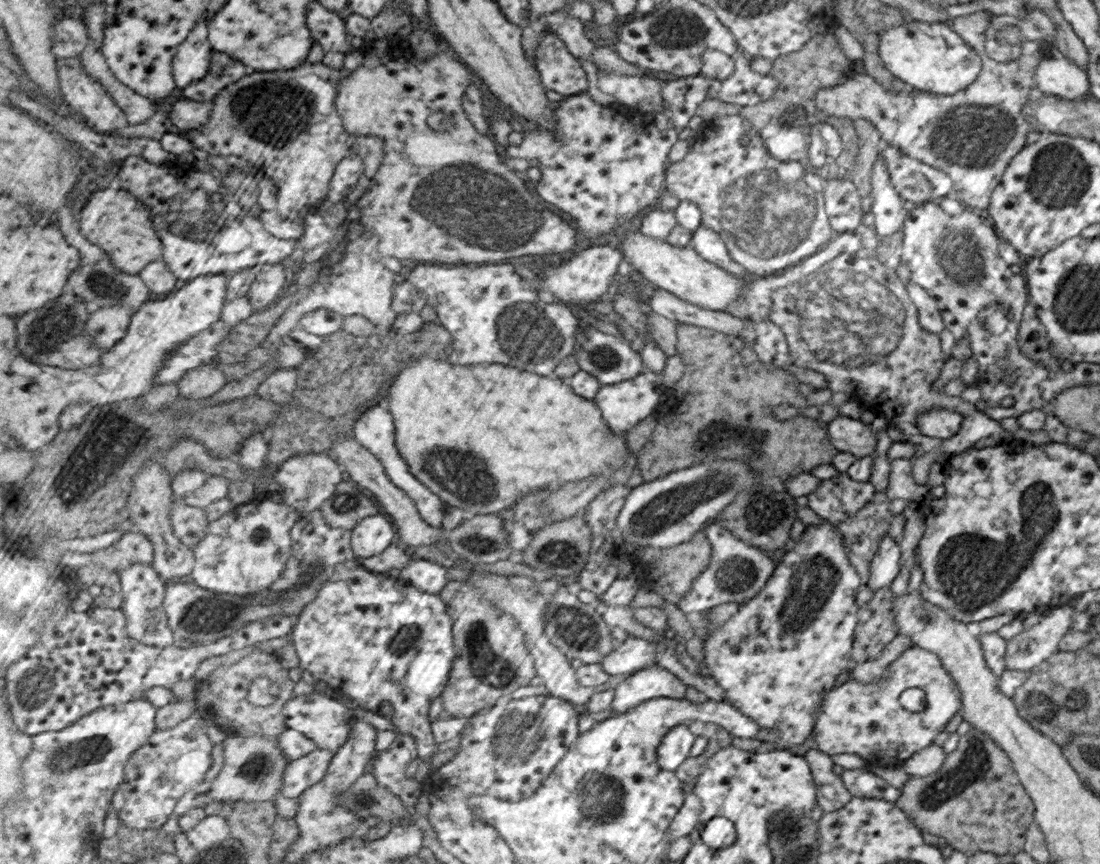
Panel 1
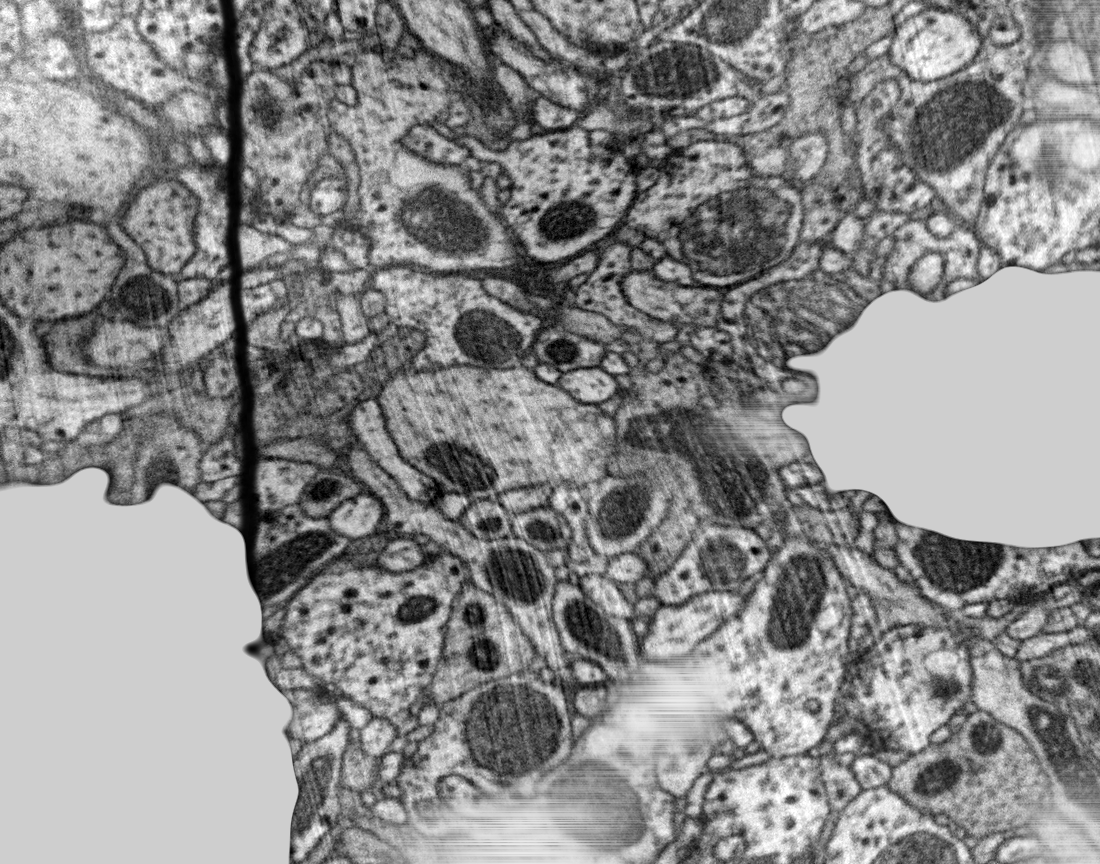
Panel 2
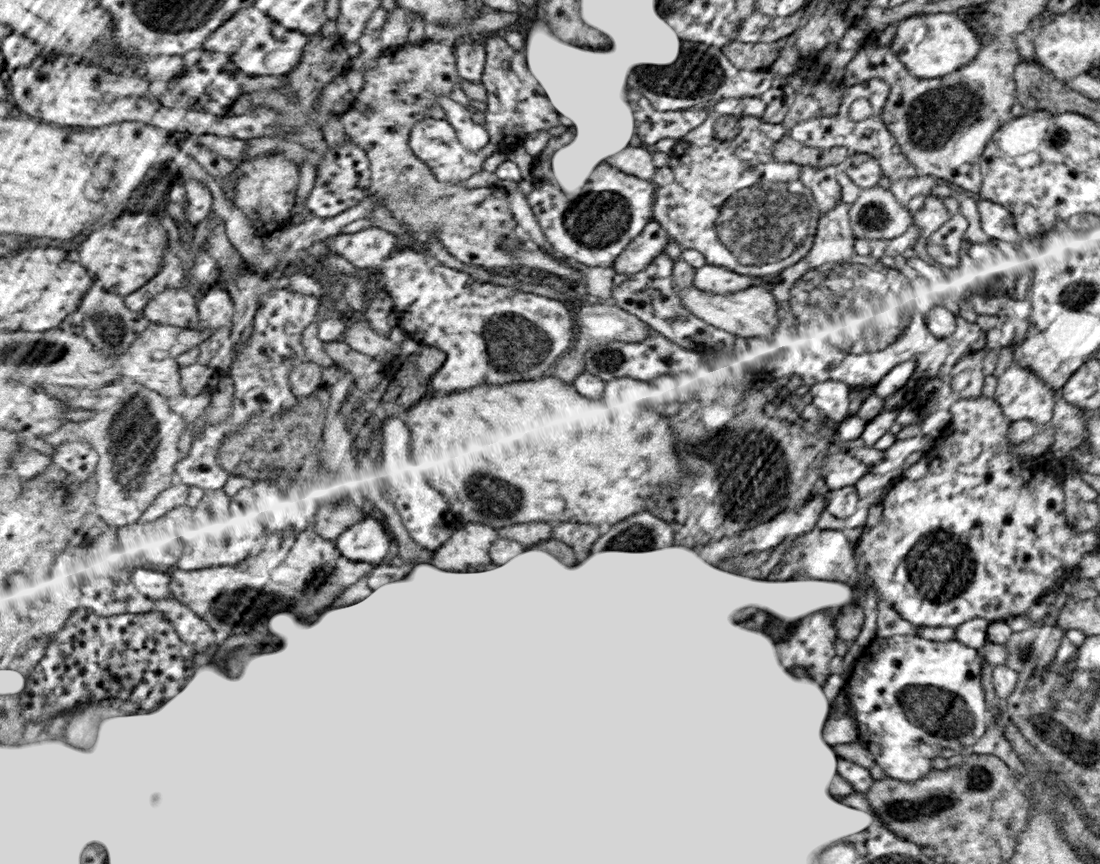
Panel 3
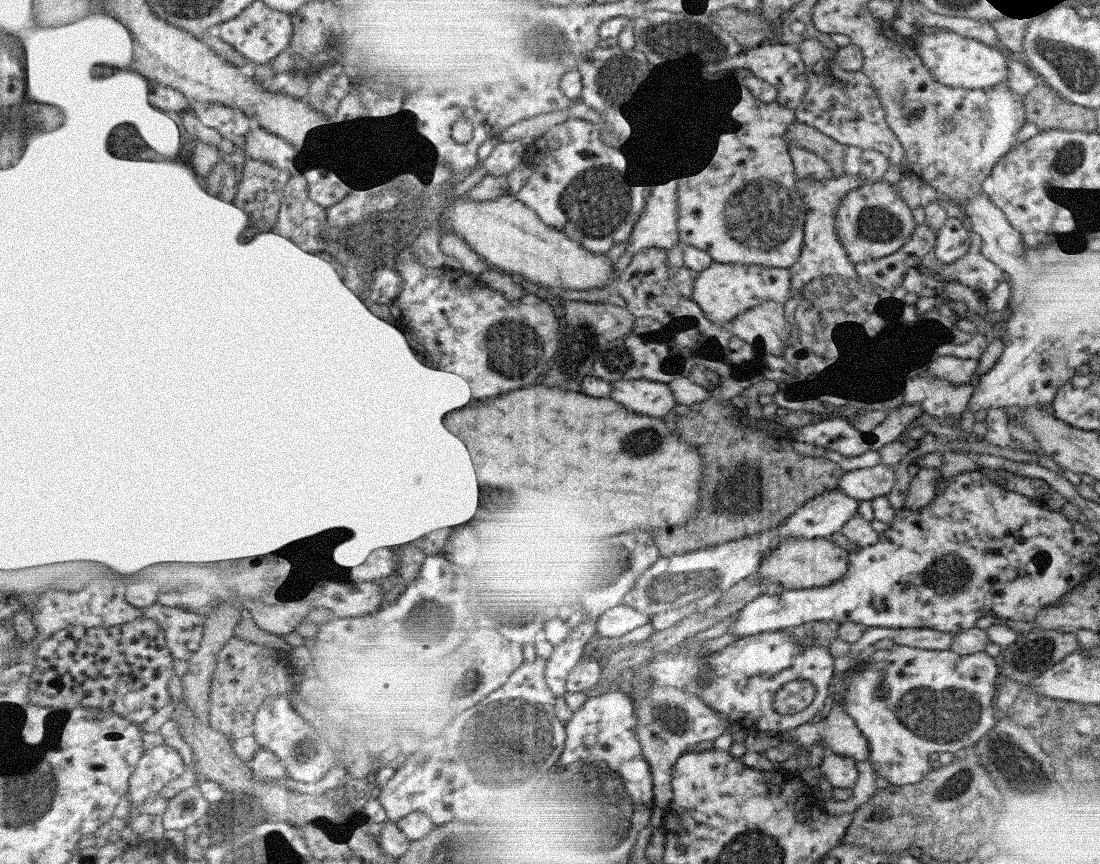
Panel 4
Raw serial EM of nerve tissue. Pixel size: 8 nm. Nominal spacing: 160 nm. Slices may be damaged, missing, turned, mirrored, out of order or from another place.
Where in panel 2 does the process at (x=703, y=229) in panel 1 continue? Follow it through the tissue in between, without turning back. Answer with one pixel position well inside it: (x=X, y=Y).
(x=666, y=269)

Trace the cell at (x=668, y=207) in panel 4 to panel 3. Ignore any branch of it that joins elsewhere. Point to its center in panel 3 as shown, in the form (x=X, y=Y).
(x=644, y=250)

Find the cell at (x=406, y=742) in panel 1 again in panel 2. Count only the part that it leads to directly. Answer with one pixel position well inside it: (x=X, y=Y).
(x=377, y=736)

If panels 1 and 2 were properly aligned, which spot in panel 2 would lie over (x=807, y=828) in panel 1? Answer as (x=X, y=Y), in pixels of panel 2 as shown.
(x=821, y=827)

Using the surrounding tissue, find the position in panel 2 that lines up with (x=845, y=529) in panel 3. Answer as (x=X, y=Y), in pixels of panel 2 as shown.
(x=841, y=527)

